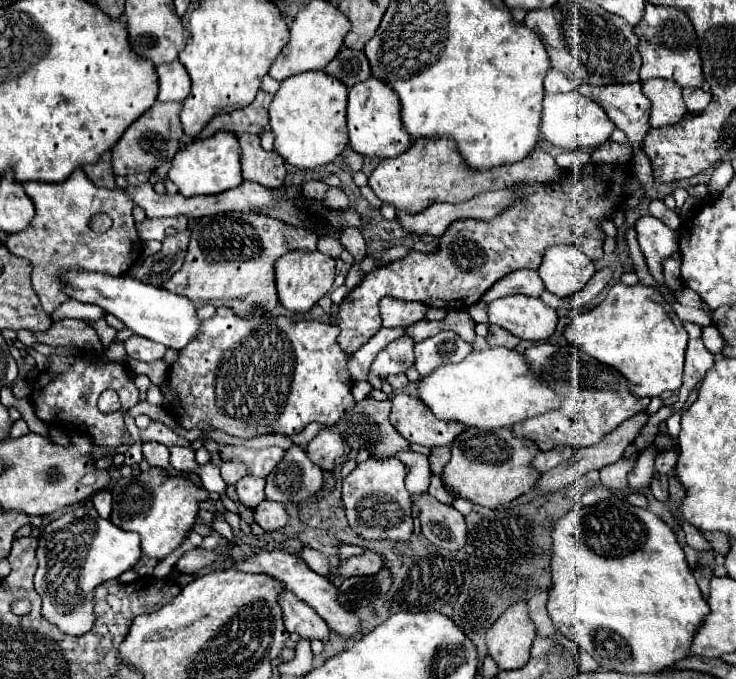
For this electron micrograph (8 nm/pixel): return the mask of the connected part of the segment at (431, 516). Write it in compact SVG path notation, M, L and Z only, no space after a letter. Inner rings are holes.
M429 494L413 496L413 502L419 506L421 532L429 542L445 550L461 550L465 546L467 524L461 512L437 502Z

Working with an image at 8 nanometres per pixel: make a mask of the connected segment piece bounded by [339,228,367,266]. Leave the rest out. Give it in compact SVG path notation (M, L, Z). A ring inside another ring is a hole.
M345 228L341 232L341 246L354 257L354 265L357 265L367 256L366 243L357 228Z

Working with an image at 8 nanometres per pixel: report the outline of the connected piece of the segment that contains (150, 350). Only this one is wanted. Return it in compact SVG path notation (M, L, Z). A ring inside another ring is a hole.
M135 334L129 340L125 340L125 350L131 358L143 360L143 362L159 360L167 352L167 348L163 344L157 344L153 340L145 340L143 336L135 336Z

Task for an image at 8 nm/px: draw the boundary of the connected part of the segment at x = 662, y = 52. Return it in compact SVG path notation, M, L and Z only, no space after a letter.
M645 6L645 14L641 18L641 24L633 28L633 32L639 38L639 54L641 54L641 80L649 78L665 78L677 82L681 88L701 88L703 84L703 70L701 70L701 56L695 46L697 34L689 18L685 18L685 12L667 8L667 6Z

